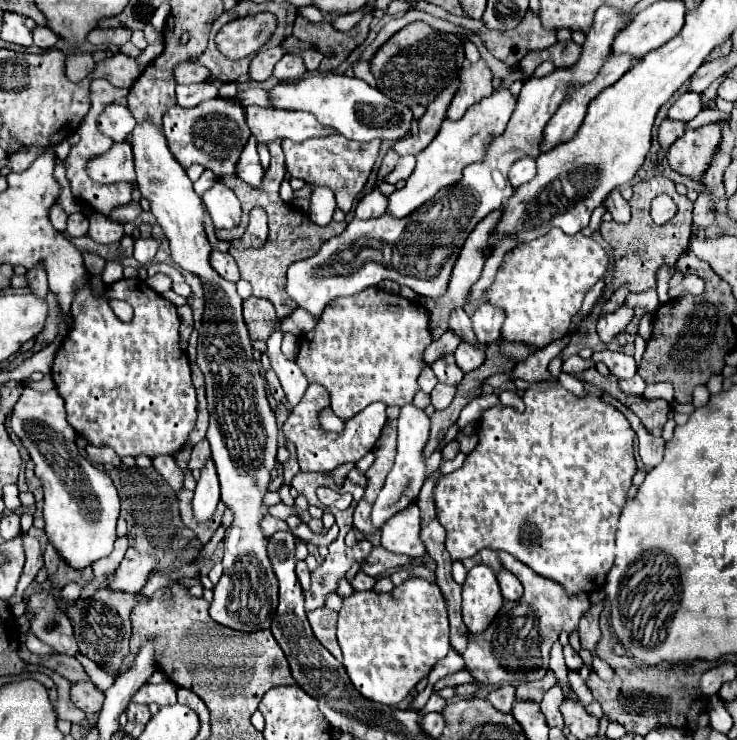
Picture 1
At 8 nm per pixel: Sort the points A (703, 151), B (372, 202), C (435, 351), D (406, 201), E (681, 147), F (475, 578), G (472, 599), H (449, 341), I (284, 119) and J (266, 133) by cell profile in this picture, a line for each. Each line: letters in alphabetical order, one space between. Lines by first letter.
A E
B
C H
D
F G
I J

